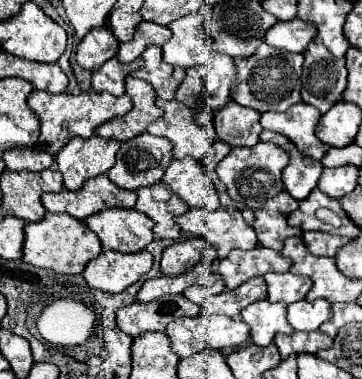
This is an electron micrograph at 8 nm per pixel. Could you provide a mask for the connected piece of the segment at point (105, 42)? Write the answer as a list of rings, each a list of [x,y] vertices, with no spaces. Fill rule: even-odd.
[[[106,26],[94,28],[80,40],[78,50],[76,50],[76,60],[82,68],[94,72],[106,60],[116,56],[118,46],[120,46],[120,42],[112,36],[112,32]]]

